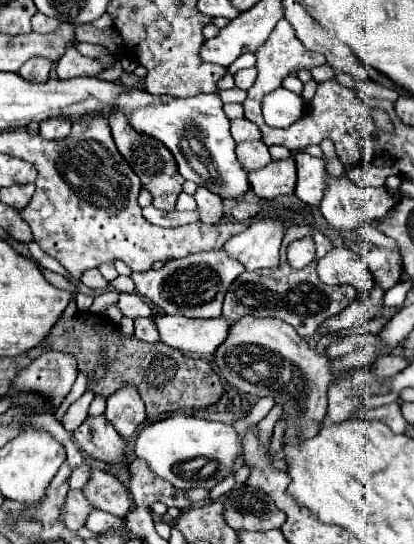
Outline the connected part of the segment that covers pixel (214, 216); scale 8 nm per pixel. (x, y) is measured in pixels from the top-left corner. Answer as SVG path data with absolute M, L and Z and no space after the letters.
M198 188L194 198L196 198L196 204L198 204L198 210L202 212L202 222L216 224L216 222L220 222L224 218L222 200L216 194L212 194L206 188Z

